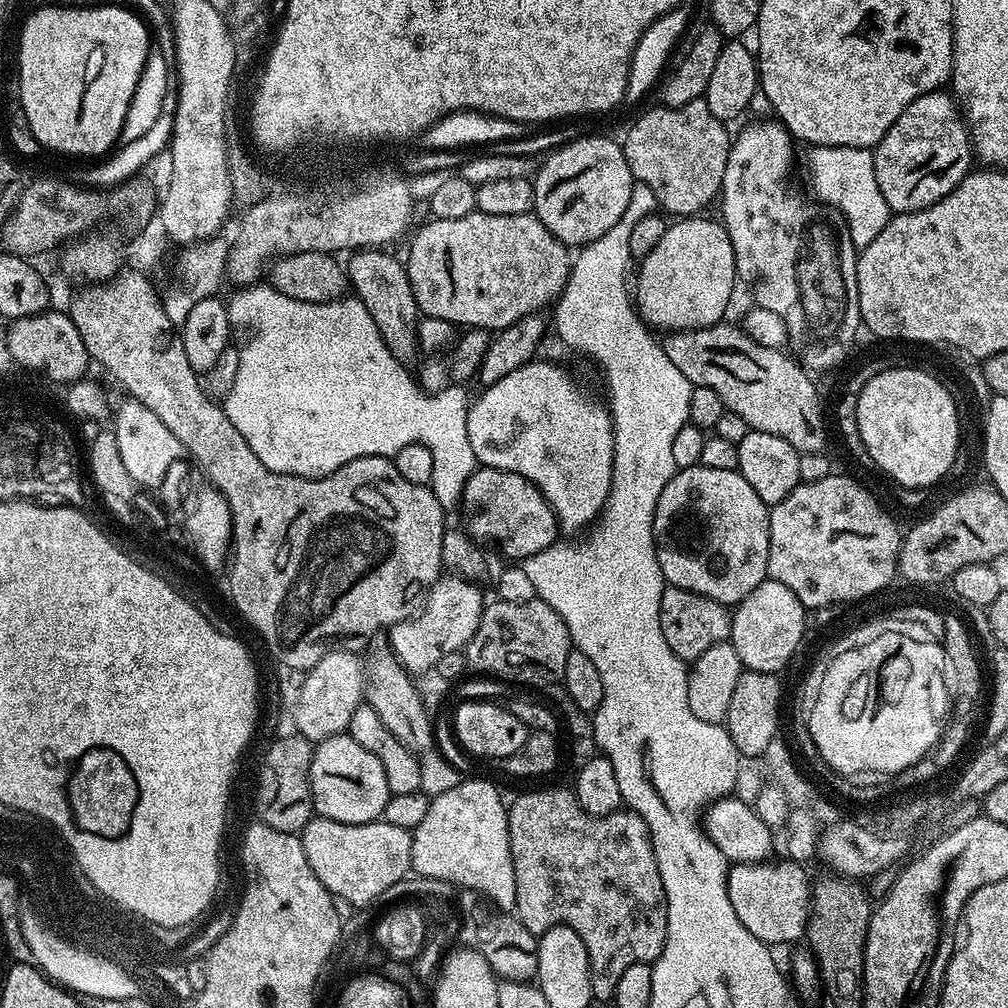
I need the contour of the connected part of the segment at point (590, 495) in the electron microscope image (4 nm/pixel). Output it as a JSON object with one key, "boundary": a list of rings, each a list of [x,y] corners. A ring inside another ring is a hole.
{"boundary":[[[543,358],[514,370],[514,374],[506,374],[506,378],[487,385],[483,391],[477,400],[475,397],[471,401],[468,410],[470,446],[474,446],[477,461],[483,467],[501,468],[503,472],[526,478],[552,505],[561,533],[583,533],[603,512],[612,489],[614,434],[611,411],[601,401],[600,405],[562,365],[547,364]]]}

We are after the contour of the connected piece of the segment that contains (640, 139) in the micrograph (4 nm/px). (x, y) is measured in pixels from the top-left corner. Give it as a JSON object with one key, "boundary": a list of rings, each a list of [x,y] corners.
{"boundary":[[[695,100],[686,106],[670,108],[659,106],[644,112],[628,128],[628,133],[622,139],[624,157],[632,171],[633,181],[650,186],[654,190],[654,198],[657,205],[665,213],[673,212],[673,217],[687,218],[705,210],[704,207],[712,199],[721,195],[726,174],[726,162],[728,161],[728,149],[730,147],[730,132],[726,129],[725,121],[714,118],[710,114],[710,106],[703,100]]]}

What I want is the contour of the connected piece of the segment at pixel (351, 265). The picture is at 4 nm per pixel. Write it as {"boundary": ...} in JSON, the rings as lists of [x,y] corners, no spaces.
{"boundary":[[[380,248],[353,251],[347,257],[346,271],[355,299],[361,300],[370,318],[374,318],[374,326],[378,326],[390,354],[394,354],[394,358],[408,366],[411,365],[410,362],[415,358],[416,352],[418,353],[417,332],[422,313],[414,298],[414,290],[410,286],[405,261],[401,257],[399,260],[398,257],[391,256],[388,252],[391,251]]]}

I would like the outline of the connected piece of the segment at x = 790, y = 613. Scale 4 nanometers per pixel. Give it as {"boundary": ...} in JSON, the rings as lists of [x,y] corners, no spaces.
{"boundary":[[[765,578],[746,598],[735,605],[732,612],[730,642],[741,665],[749,672],[783,673],[783,668],[800,648],[806,630],[806,609],[782,582]]]}

